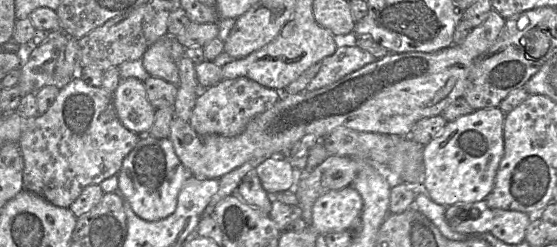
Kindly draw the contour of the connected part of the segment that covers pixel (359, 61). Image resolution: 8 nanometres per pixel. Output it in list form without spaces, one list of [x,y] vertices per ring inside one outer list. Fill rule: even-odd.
[[[341,45],[335,53],[321,61],[321,67],[306,91],[315,91],[333,84],[344,76],[375,61],[376,58],[358,46]]]

